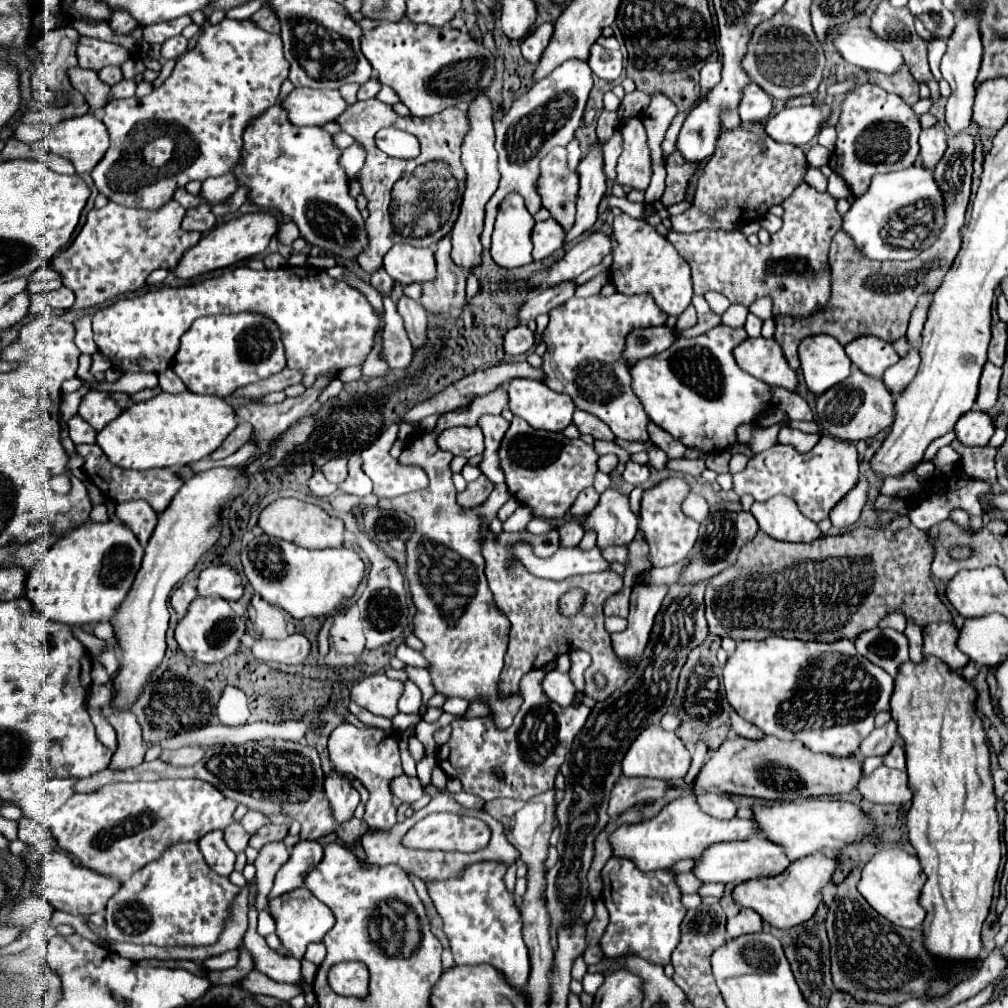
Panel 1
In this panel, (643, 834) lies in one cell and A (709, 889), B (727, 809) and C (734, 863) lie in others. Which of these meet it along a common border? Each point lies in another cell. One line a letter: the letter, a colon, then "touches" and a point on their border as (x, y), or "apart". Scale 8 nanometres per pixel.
A: apart
B: touches (711, 814)
C: touches (722, 841)

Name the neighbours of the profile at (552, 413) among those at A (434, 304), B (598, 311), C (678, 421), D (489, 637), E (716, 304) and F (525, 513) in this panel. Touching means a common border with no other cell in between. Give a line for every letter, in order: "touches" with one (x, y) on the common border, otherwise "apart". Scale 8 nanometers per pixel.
A: apart
B: touches (561, 392)
C: apart
D: touches (507, 395)
E: apart
F: apart

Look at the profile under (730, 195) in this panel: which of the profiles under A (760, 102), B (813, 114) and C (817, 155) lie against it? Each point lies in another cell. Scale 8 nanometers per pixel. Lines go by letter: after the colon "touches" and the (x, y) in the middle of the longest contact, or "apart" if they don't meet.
A: touches (752, 124)
B: touches (780, 142)
C: touches (806, 157)

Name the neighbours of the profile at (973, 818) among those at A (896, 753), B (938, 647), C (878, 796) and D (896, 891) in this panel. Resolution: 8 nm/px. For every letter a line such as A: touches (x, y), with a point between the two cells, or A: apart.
A: touches (904, 753)
B: touches (942, 662)
C: touches (909, 787)
D: touches (921, 888)

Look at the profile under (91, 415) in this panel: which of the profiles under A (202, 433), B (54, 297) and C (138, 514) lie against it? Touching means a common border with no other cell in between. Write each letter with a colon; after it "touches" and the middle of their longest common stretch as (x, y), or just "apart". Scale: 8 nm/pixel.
A: touches (116, 417)
B: apart
C: apart

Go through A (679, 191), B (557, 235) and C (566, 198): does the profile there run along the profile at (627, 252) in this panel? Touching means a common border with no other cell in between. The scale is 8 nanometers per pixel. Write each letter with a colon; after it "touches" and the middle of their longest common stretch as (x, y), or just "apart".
A: apart
B: apart
C: apart

